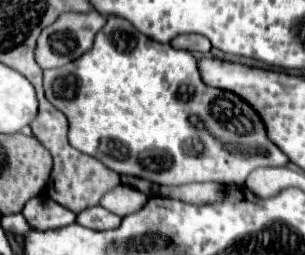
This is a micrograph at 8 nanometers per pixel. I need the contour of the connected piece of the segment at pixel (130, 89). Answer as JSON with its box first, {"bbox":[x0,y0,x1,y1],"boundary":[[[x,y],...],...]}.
{"bbox":[44,16,288,184],"boundary":[[[108,16],[88,54],[82,54],[68,66],[44,70],[44,94],[68,118],[68,142],[72,148],[94,156],[114,172],[140,176],[154,184],[242,184],[260,166],[288,164],[288,158],[268,140],[260,116],[244,100],[232,92],[210,88],[200,80],[196,58],[190,52],[154,42],[118,16]]]}

